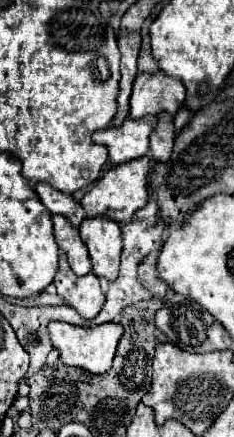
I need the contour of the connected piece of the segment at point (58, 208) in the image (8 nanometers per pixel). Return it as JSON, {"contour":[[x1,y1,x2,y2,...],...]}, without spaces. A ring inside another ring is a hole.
{"contour":[[36,184,34,190,36,190,40,202,52,214,62,214,68,222,72,222,74,226,80,226,80,222,84,220,84,210,82,210,82,206,70,194,64,194,60,190,54,190,48,184]]}

